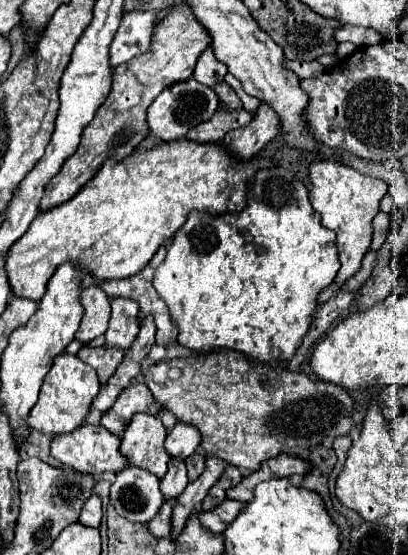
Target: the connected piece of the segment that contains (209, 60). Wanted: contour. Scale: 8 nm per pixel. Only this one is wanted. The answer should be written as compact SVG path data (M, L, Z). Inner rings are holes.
M207 47L207 49L201 53L201 57L199 57L199 63L197 63L197 67L195 67L193 77L195 77L199 83L205 83L205 85L213 87L213 85L217 85L217 83L223 83L225 75L227 75L227 67L225 67L221 61L217 61L215 55L213 55L213 49Z

